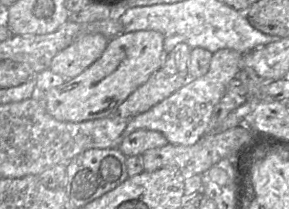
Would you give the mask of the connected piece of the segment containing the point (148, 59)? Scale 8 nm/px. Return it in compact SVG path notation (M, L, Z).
M154 30L122 32L109 40L102 55L93 64L74 78L66 80L60 86L38 92L40 100L49 115L62 122L83 122L107 117L131 95L140 85L146 82L164 62L167 54L163 51L163 35Z

